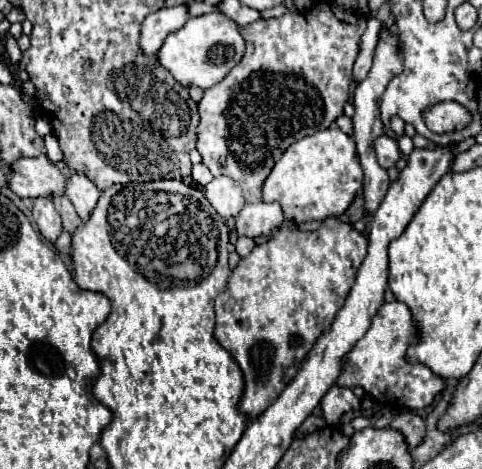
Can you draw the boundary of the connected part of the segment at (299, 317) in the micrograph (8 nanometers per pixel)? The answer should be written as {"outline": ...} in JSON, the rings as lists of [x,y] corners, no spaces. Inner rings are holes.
{"outline":[[[336,217],[324,219],[322,227],[316,229],[316,231],[302,231],[302,229],[298,229],[298,225],[296,225],[294,221],[288,221],[288,219],[286,219],[286,221],[276,229],[274,237],[270,237],[270,239],[264,241],[264,243],[258,243],[258,245],[252,249],[252,253],[246,255],[246,257],[242,257],[240,263],[236,265],[236,269],[232,269],[232,273],[230,273],[230,277],[228,277],[228,289],[216,297],[216,329],[214,329],[214,337],[216,337],[216,341],[218,341],[224,349],[228,349],[228,351],[232,353],[232,357],[238,361],[238,365],[240,365],[240,369],[242,369],[242,373],[244,373],[244,395],[242,395],[242,399],[240,399],[240,403],[238,403],[240,413],[244,413],[244,415],[250,417],[250,419],[256,419],[258,415],[262,415],[262,413],[278,399],[278,395],[286,389],[286,385],[296,377],[296,373],[300,371],[300,363],[298,363],[298,361],[304,361],[304,359],[308,357],[308,353],[310,353],[312,345],[316,343],[316,339],[318,339],[320,335],[324,335],[324,333],[330,329],[330,325],[332,325],[336,313],[342,309],[342,305],[344,305],[344,301],[346,301],[346,297],[348,297],[348,293],[350,293],[350,287],[354,285],[356,271],[358,271],[362,259],[366,257],[366,247],[368,247],[368,239],[366,239],[362,233],[358,233],[352,225],[342,223],[342,221],[338,221]]]}

